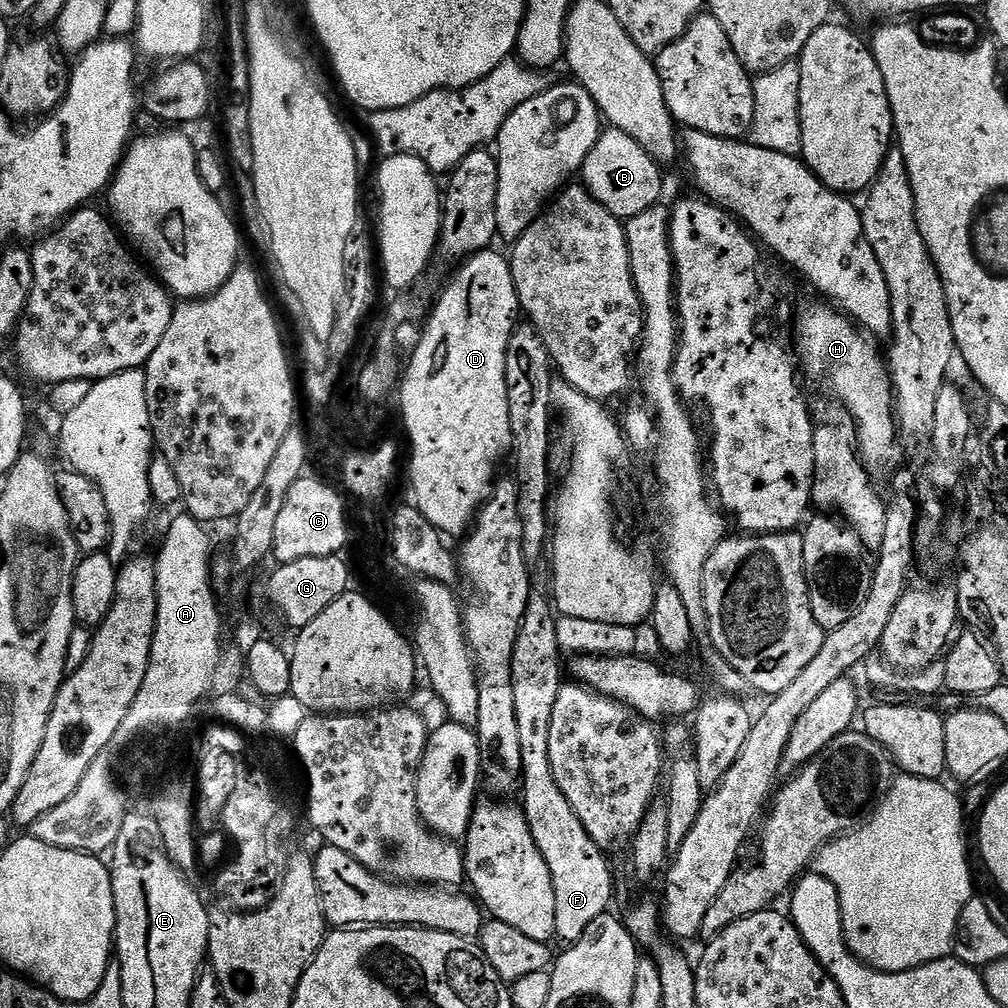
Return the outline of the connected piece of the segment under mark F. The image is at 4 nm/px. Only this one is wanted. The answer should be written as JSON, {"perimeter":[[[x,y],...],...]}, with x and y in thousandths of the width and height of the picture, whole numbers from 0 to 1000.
{"perimeter":[[[529,586],[528,592],[516,615],[516,627],[510,637],[508,650],[508,680],[510,681],[510,709],[514,714],[514,733],[518,739],[518,787],[520,786],[520,811],[526,819],[526,827],[538,843],[538,851],[542,851],[542,859],[546,859],[546,871],[550,875],[550,919],[551,932],[561,933],[566,938],[581,927],[581,919],[589,915],[589,911],[600,908],[607,897],[607,861],[603,858],[600,842],[595,841],[585,827],[581,827],[581,819],[569,808],[569,800],[562,796],[562,788],[554,784],[554,776],[550,776],[550,764],[546,764],[546,712],[550,708],[550,695],[554,693],[554,685],[558,678],[558,646],[552,628],[554,611],[550,599],[536,588]]]}

